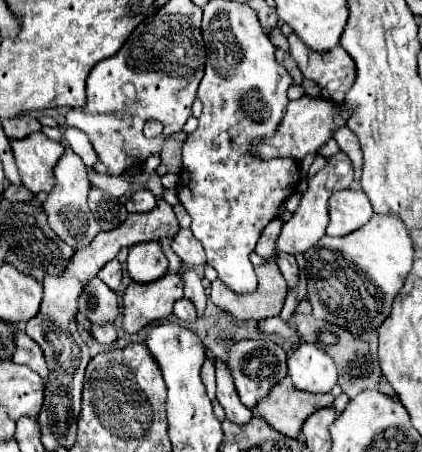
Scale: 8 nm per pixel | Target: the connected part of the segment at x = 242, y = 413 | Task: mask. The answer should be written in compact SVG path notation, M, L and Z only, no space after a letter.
M216 360L216 400L222 404L226 416L230 422L238 424L238 426L244 426L252 420L254 412L244 406L234 390L234 382L232 382L232 376L230 372L226 370L226 364L222 360Z

